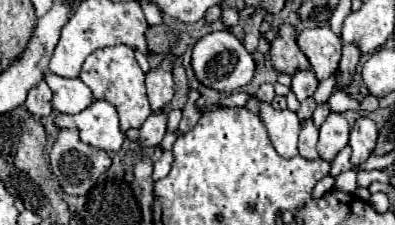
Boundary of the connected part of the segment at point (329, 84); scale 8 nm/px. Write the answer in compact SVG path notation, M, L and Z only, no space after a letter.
M340 70L329 78L319 81L316 92L313 95L317 104L326 103L328 101L333 92L333 86L336 84L337 74L340 74Z

